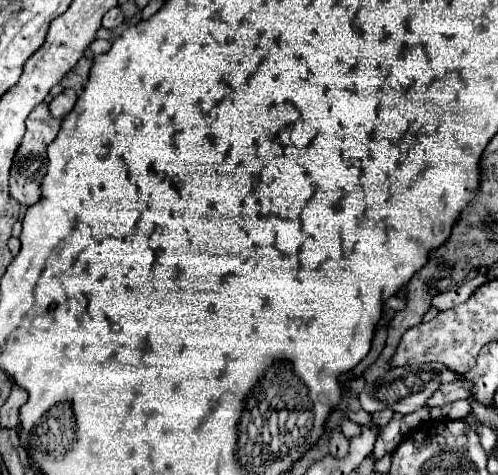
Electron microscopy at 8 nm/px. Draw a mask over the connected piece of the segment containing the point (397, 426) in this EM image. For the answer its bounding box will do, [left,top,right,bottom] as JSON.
[374,406,432,458]

